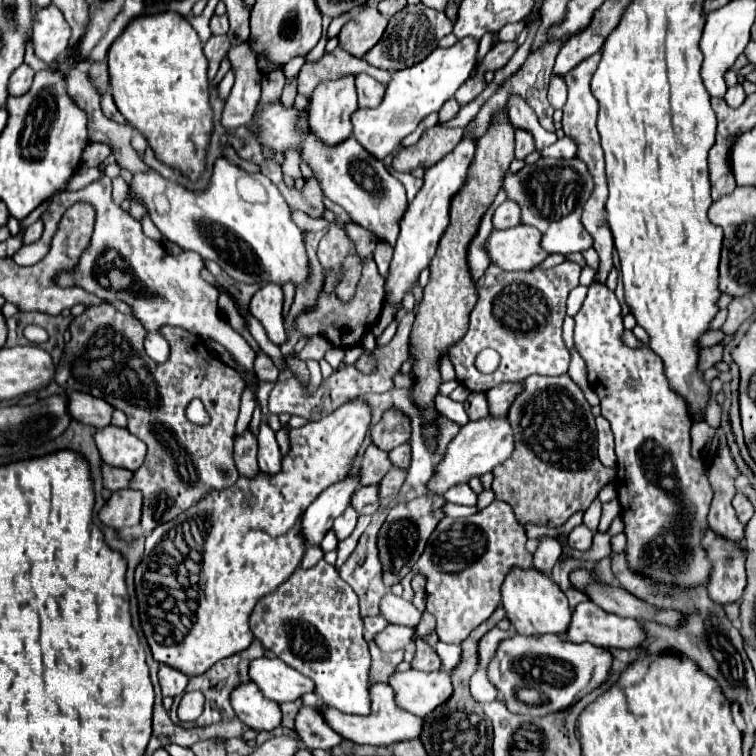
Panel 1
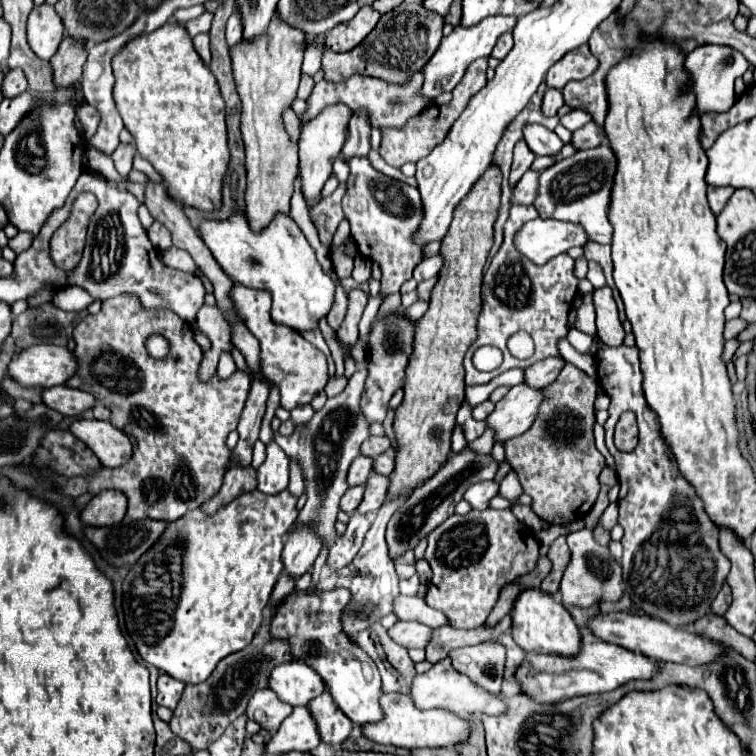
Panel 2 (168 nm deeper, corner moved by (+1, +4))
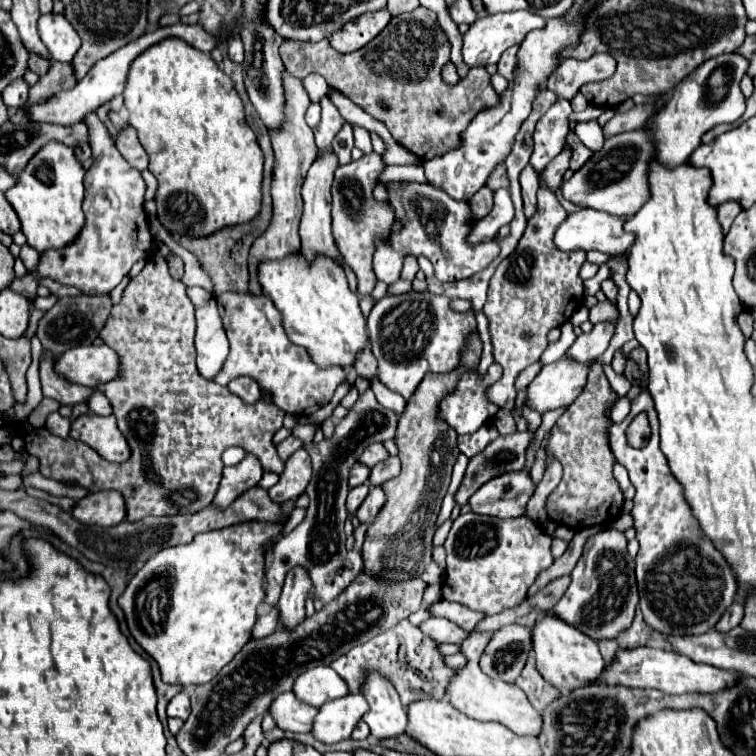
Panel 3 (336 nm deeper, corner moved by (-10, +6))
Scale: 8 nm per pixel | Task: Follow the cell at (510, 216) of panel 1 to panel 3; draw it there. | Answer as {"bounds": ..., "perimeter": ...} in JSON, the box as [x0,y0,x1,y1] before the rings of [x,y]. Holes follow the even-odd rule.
{"bounds":[544,148,572,190],"perimeter":[[[564,148],[548,166],[548,170],[544,170],[544,182],[548,182],[548,186],[552,186],[552,190],[558,190],[562,184],[562,176],[568,170],[572,158],[572,150]]]}

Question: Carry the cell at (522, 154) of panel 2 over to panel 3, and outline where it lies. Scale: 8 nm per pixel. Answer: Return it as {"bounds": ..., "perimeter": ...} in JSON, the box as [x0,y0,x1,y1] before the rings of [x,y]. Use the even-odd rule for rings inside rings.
{"bounds":[520,166,538,218],"perimeter":[[[526,166],[520,174],[520,184],[522,184],[522,198],[524,198],[524,210],[526,218],[532,218],[536,212],[536,192],[538,192],[538,178],[536,172],[532,172],[532,166]]]}

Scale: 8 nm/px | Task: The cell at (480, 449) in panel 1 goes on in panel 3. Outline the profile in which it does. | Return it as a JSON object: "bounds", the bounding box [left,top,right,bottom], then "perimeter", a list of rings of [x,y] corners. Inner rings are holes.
{"bounds":[526,356,592,414],"perimeter":[[[570,356],[546,364],[530,382],[526,404],[540,414],[572,404],[584,390],[592,362],[576,362]]]}

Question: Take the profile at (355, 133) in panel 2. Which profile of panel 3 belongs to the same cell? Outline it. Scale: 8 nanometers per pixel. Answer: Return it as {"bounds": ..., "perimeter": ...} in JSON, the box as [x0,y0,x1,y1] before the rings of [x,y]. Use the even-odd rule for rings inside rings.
{"bounds":[332,154,394,296],"perimeter":[[[376,154],[362,156],[360,160],[338,166],[332,182],[332,232],[338,244],[338,250],[344,256],[344,262],[354,270],[358,278],[358,294],[368,296],[374,290],[376,274],[372,270],[372,256],[376,252],[376,240],[386,238],[394,222],[394,208],[388,202],[378,202],[372,194],[380,182],[380,174],[386,168],[386,162]]]}

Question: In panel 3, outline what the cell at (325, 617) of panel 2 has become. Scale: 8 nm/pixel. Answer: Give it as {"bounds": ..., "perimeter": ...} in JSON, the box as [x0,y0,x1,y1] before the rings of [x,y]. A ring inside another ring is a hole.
{"bounds":[362,674,406,740],"perimeter":[[[370,674],[362,688],[370,704],[370,712],[364,714],[364,722],[370,726],[370,732],[376,740],[394,738],[406,732],[406,708],[402,706],[394,686],[384,680],[380,674]]]}

